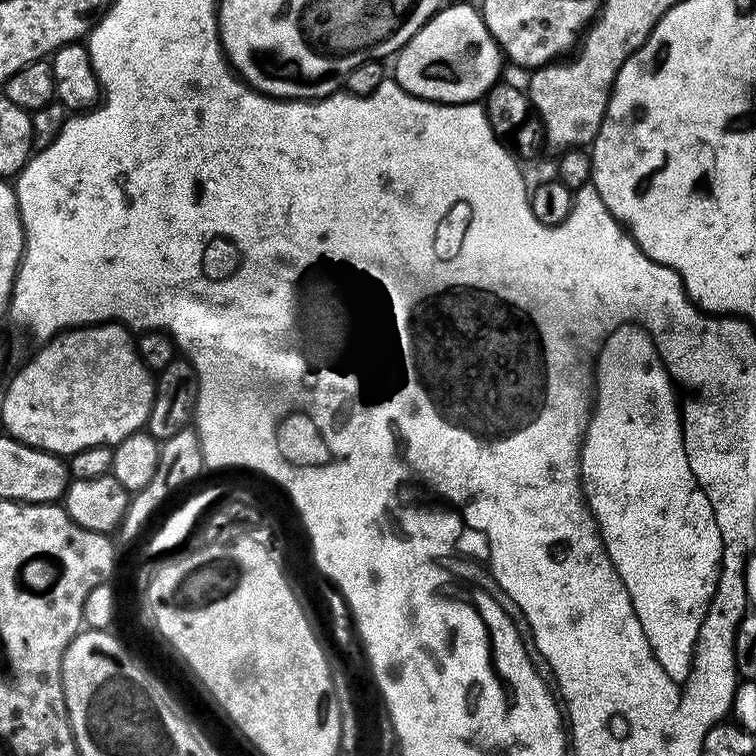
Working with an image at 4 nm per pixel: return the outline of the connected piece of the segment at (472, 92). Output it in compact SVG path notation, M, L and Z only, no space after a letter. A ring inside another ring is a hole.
M445 3L440 11L434 13L416 31L410 42L400 47L394 57L394 63L396 63L395 82L402 86L404 92L423 100L432 100L436 104L474 104L483 101L489 89L495 87L501 79L500 67L506 64L506 57L500 50L500 43L490 34L481 9L477 5L475 8L472 4Z

